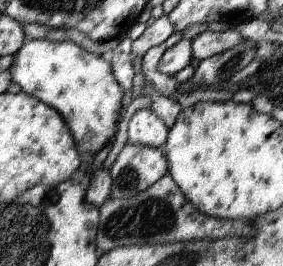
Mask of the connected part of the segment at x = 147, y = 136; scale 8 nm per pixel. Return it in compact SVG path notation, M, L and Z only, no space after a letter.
M151 108L137 110L127 124L127 141L135 145L161 147L168 141L169 130Z

